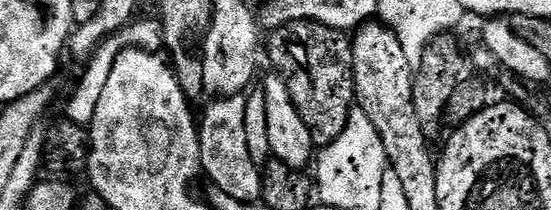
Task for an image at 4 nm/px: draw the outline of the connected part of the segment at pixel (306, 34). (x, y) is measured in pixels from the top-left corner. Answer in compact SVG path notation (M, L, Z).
M289 22L286 26L273 29L271 33L272 39L269 42L267 39L266 42L266 54L272 57L273 64L284 73L284 78L288 81L287 93L302 120L310 128L313 143L320 148L329 146L342 136L358 102L352 38L345 31L335 30L317 22Z

